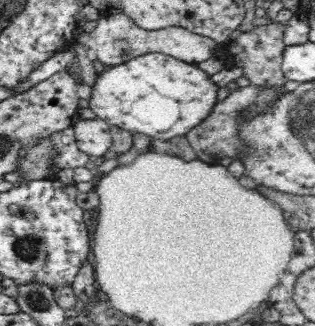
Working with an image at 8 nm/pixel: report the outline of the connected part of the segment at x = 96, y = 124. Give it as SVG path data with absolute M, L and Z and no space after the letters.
M76 119L73 129L76 143L84 153L98 157L110 151L110 125L102 119Z

